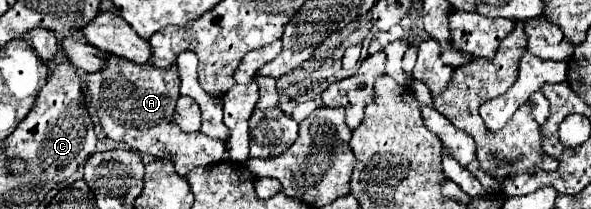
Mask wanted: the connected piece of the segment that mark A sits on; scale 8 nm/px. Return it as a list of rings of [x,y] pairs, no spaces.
[[[109,55],[107,69],[95,75],[85,75],[93,107],[101,119],[101,127],[113,141],[127,143],[133,151],[149,153],[157,159],[171,159],[175,171],[185,177],[195,167],[205,167],[223,157],[223,143],[207,139],[203,133],[185,133],[173,123],[175,105],[179,99],[179,75],[173,65],[169,71],[153,65],[137,65]]]

